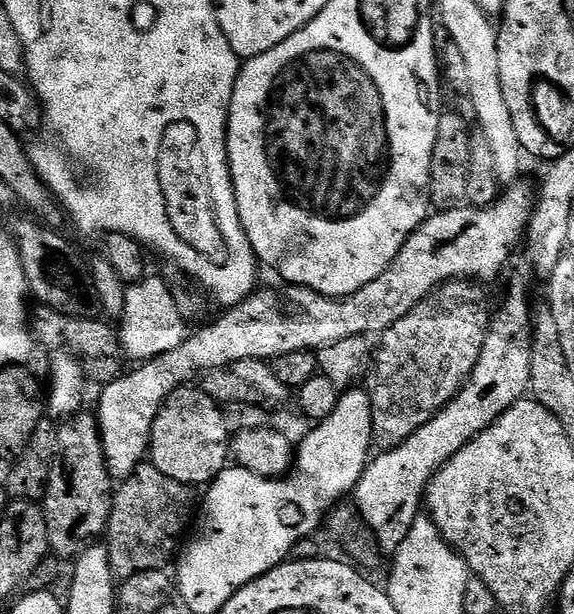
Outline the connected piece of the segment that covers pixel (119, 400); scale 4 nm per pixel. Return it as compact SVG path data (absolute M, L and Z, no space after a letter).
M511 183L498 200L486 208L450 206L427 216L408 242L404 242L388 270L350 296L335 298L311 288L290 286L285 289L286 296L298 307L298 313L289 316L276 293L255 290L234 308L225 309L215 324L199 332L191 331L183 344L139 363L131 372L130 369L123 371L101 389L102 397L96 407L110 475L121 482L147 459L152 426L158 412L179 388L193 381L190 380L193 376L199 377L214 368L237 365L239 360L269 362L292 350L317 350L341 339L366 336L370 332L381 334L400 322L404 314L434 289L451 280L487 282L496 279L509 262L514 247L523 243L530 218L534 215L535 193L532 190L530 193L529 186L522 183Z

